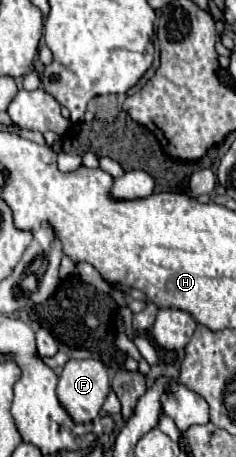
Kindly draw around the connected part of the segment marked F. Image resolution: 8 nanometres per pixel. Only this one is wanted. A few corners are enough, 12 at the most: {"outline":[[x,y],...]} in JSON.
{"outline":[[68,360],[56,396],[76,424],[96,420],[108,392],[106,366]]}

